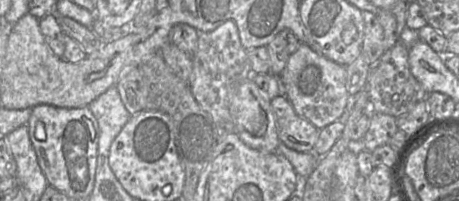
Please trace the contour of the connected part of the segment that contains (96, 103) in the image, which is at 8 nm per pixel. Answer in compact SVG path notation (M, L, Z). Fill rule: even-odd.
M115 86L109 88L103 94L98 96L87 107L90 109L90 111L92 112L98 123L99 127L98 149L100 155L100 163L101 159L103 159L103 166L104 166L104 158L108 158L109 149L113 140L116 138L116 136L120 133L122 128L128 122L128 120L131 117L131 114L125 108L119 95L119 92Z

